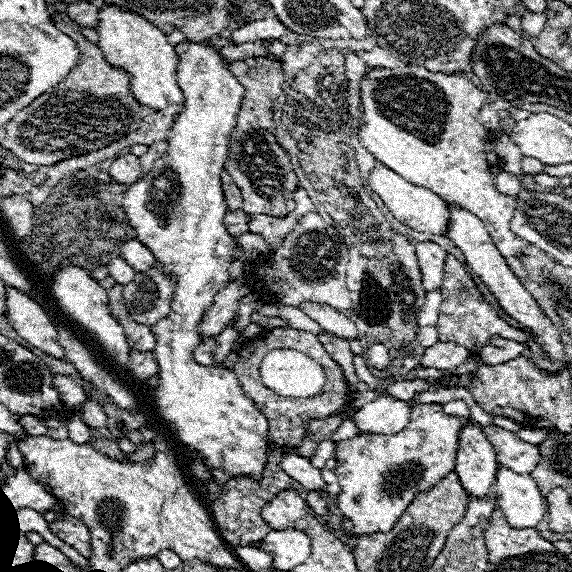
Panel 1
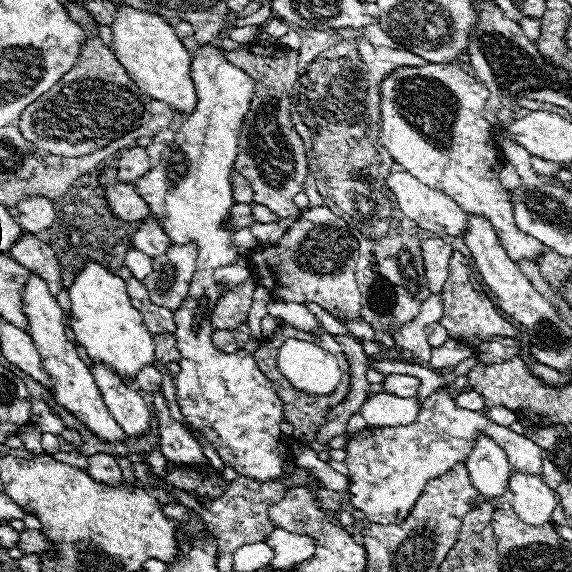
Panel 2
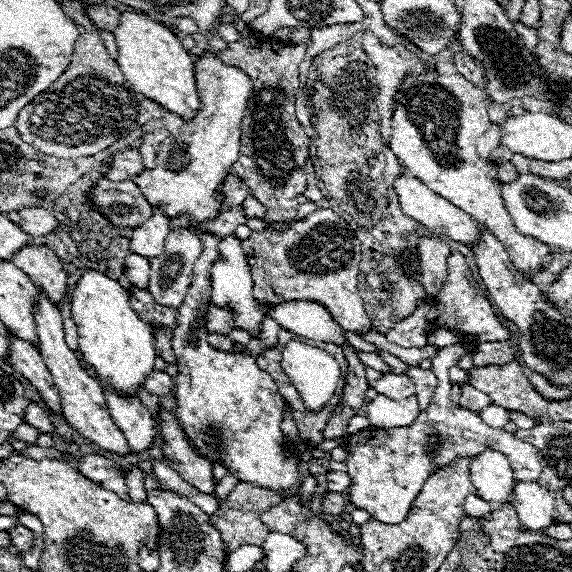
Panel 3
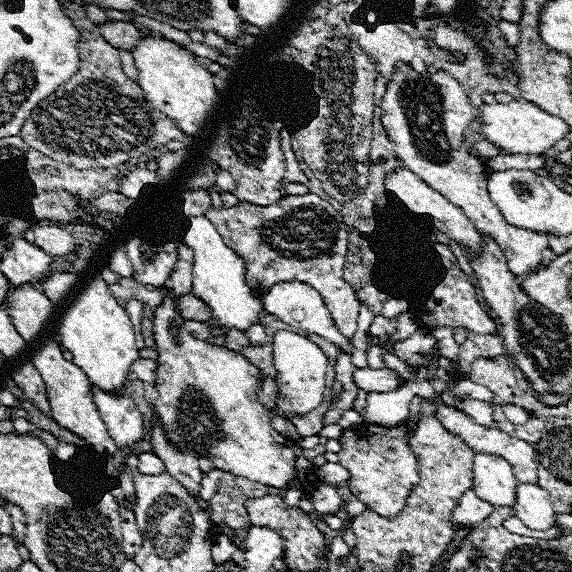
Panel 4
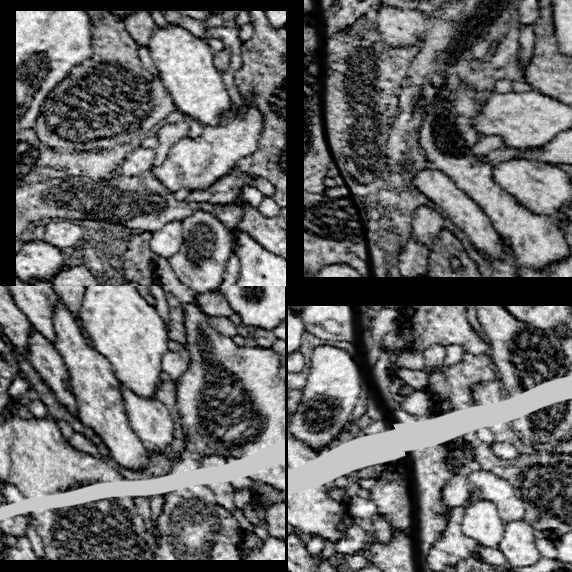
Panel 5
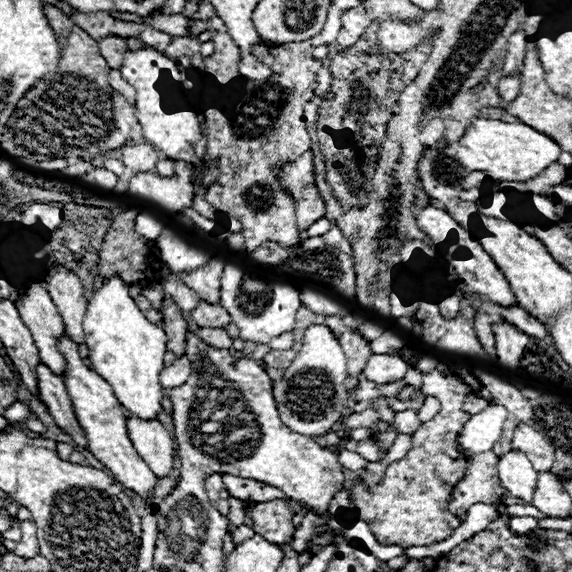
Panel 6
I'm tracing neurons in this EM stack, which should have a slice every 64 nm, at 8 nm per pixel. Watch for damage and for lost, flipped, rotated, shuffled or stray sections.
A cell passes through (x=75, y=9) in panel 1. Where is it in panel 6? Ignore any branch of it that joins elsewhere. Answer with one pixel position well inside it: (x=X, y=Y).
(x=115, y=49)

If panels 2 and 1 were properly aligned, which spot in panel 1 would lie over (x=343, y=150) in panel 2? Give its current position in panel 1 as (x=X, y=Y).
(x=335, y=156)

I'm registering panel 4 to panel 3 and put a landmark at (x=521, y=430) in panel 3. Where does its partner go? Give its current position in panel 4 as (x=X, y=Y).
(x=515, y=425)

